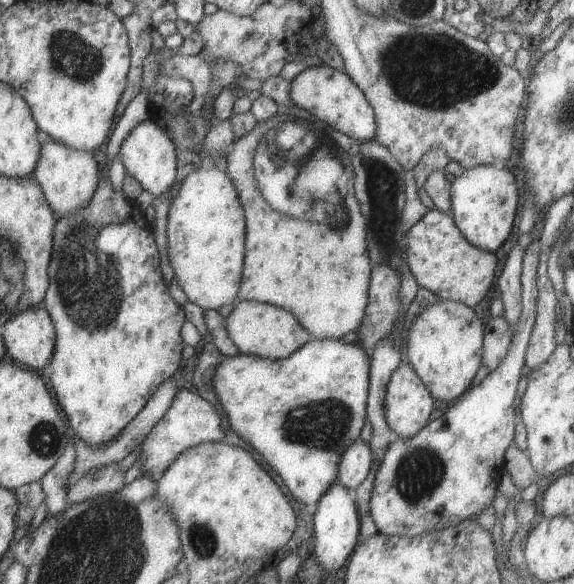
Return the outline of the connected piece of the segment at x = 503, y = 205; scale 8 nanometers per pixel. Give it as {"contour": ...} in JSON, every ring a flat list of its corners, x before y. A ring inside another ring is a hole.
{"contour":[[479,165,457,174,451,183,452,218,464,237,484,251,498,251,514,229,518,189,511,165]]}

